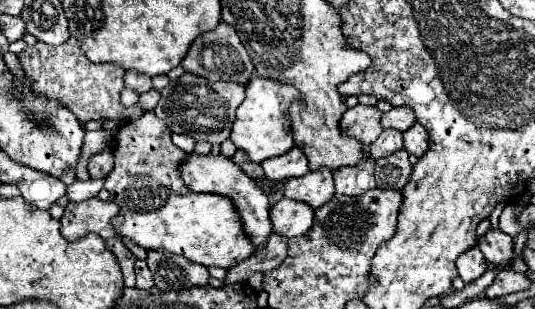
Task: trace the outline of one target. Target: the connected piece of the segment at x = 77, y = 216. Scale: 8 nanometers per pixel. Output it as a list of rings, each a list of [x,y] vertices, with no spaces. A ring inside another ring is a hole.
[[[98,197],[68,203],[62,221],[62,233],[68,241],[76,241],[86,233],[98,233],[102,239],[110,239],[116,235],[112,227],[112,217],[118,213],[118,205],[114,201],[100,201]]]

